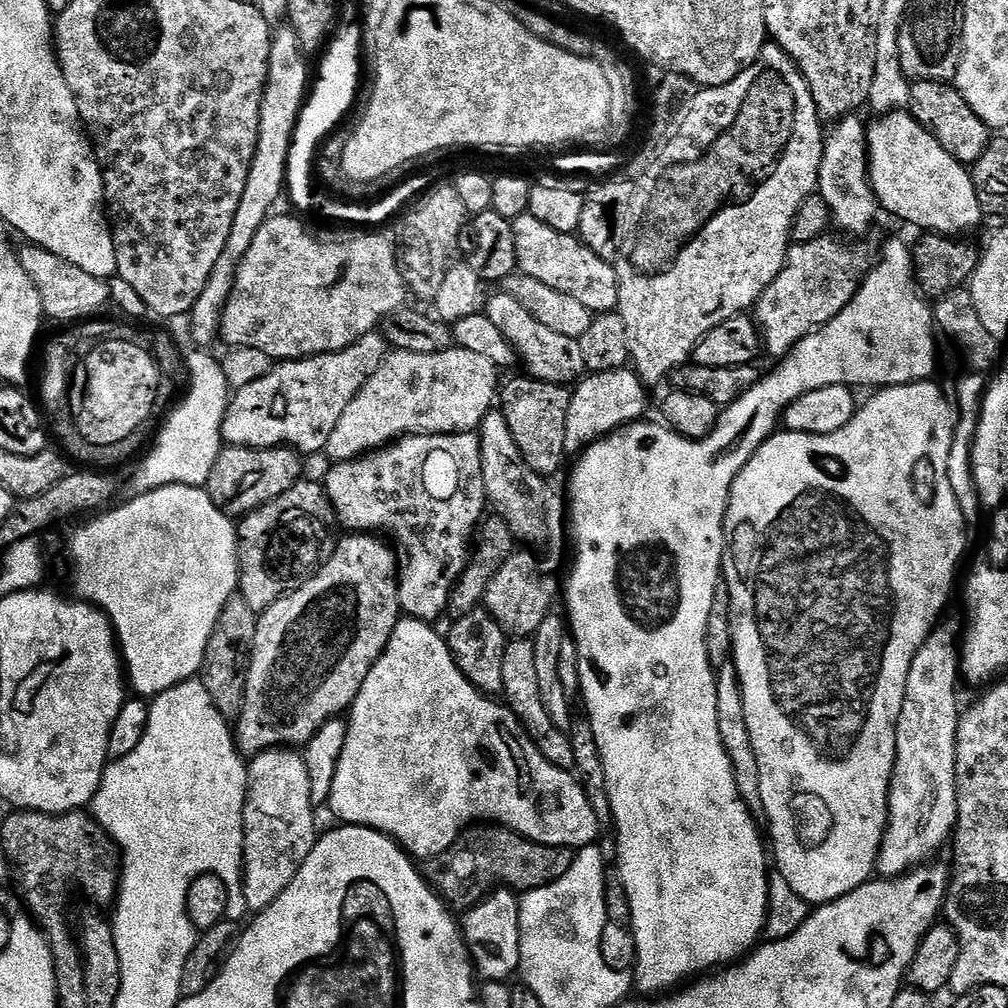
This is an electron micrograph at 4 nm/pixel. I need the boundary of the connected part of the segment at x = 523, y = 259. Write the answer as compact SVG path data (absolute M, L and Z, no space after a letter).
M525 214L517 216L514 220L514 231L516 233L516 245L518 246L518 258L519 258L519 271L523 273L523 275L526 276L533 276L534 278L538 278L538 282L546 282L546 286L554 286L558 290L562 290L563 292L571 292L575 294L579 299L582 301L586 307L591 308L593 313L596 314L603 314L606 312L613 311L621 303L622 300L622 276L620 280L620 276L618 273L616 273L616 268L614 265L611 264L608 260L603 260L602 257L599 256L598 253L595 252L592 247L589 246L583 239L582 241L579 240L579 235L570 233L570 232L561 232L559 228L555 228L553 224L547 224L545 220L540 220L536 216L533 216L531 214Z

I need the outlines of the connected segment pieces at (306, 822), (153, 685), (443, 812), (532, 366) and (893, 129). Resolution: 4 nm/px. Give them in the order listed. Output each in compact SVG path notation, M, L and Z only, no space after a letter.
M291 747L269 748L255 757L250 764L250 787L248 790L248 807L244 821L244 880L246 888L244 896L259 914L271 906L280 895L288 889L290 882L300 872L300 868L308 860L318 839L316 832L316 812L312 809L312 784L314 772L299 756L299 751Z
M171 484L133 495L131 498L133 500L128 500L125 504L117 503L115 506L80 522L85 522L85 524L80 524L73 530L72 537L68 540L68 556L72 559L72 580L76 583L77 592L75 595L81 601L103 610L108 619L112 621L119 647L122 649L123 659L126 661L127 679L130 681L131 687L132 684L136 687L135 695L140 698L155 698L174 686L201 675L202 669L209 659L209 648L220 626L221 616L237 595L242 584L240 533L237 521L212 500L211 493L204 486L195 488L189 484Z
M404 618L401 619L400 623L397 624L394 634L390 638L388 643L388 648L383 654L380 655L380 661L374 665L370 670L370 674L366 678L366 682L362 686L362 690L358 695L356 695L356 703L352 705L350 709L350 725L347 742L344 744L343 754L340 755L339 760L336 765L336 774L330 782L330 787L332 787L332 808L341 816L341 821L344 824L361 824L364 828L373 828L379 832L385 832L388 836L391 836L394 840L401 842L407 849L413 850L414 848L422 856L440 856L443 857L445 854L453 851L461 843L462 837L473 827L471 826L475 820L484 820L480 822L495 822L497 825L511 828L513 832L518 836L525 836L528 840L534 841L535 844L549 844L555 848L570 848L573 850L579 850L581 848L587 848L589 846L595 845L596 835L600 832L600 816L598 813L592 809L592 804L588 801L588 796L584 793L584 788L579 784L578 781L572 777L573 773L571 771L559 768L557 764L553 764L552 761L546 759L544 755L540 752L540 747L536 745L536 741L533 740L531 732L525 728L524 723L520 721L519 716L516 715L515 711L507 703L501 702L499 704L499 699L493 698L491 695L485 694L478 688L471 680L468 679L468 675L459 666L459 663L455 656L452 654L451 648L448 646L447 639L443 635L439 636L435 632L433 625L426 620L418 620L415 618Z
M503 290L497 292L497 296L492 294L487 297L486 314L522 353L522 364L524 360L528 367L525 368L527 375L533 380L575 385L586 372L583 343L577 337L558 334L558 330L552 330L550 326L546 326L546 322L540 322L522 301L510 293Z
M904 111L881 115L868 133L870 179L879 207L936 234L968 234L983 222L985 208L973 173L911 111Z

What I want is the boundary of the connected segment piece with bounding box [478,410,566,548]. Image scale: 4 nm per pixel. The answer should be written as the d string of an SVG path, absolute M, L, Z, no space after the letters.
M493 410L478 429L480 448L484 451L484 481L488 487L488 499L495 515L512 527L517 541L528 544L545 544L556 548L566 540L566 500L551 479L535 472L524 461L522 450L510 430L503 411Z

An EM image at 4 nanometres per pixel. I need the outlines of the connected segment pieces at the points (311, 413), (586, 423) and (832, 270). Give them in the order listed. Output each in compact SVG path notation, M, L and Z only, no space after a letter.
M379 331L363 336L359 344L352 344L340 352L323 352L320 356L306 356L302 360L285 360L277 363L272 371L256 382L235 389L224 418L223 439L237 448L278 448L291 446L301 453L321 452L328 446L338 418L350 406L350 402L362 390L365 382L380 369L384 357L390 351L387 339L380 337Z
M631 367L615 368L609 372L594 372L585 375L575 385L568 411L569 445L587 446L609 436L627 424L635 424L648 408L648 392L643 380Z
M825 234L805 244L793 243L788 249L788 257L778 278L770 282L768 289L754 305L755 319L762 329L763 347L770 355L776 356L775 358L787 356L799 340L804 340L812 332L817 332L826 322L838 318L838 314L842 314L842 310L846 310L846 306L856 296L864 277L874 267L874 256L868 253L866 245L851 244L848 240L839 240L832 235Z

